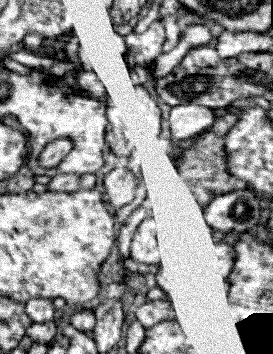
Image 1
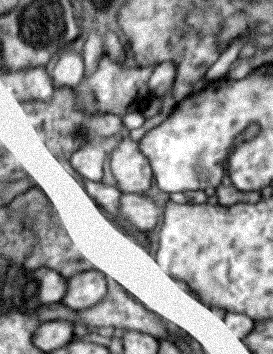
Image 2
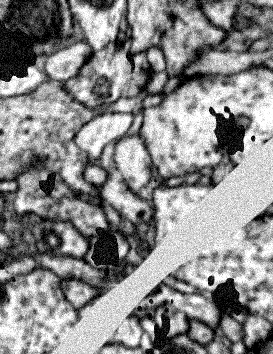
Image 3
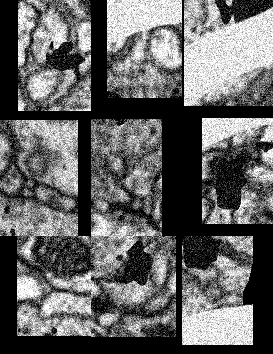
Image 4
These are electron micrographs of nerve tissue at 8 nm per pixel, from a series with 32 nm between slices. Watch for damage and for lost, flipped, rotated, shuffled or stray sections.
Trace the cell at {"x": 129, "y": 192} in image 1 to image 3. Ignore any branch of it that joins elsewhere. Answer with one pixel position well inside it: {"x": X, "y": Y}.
{"x": 116, "y": 193}

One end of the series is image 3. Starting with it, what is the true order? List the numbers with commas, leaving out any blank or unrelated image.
3, 2, 4, 1

